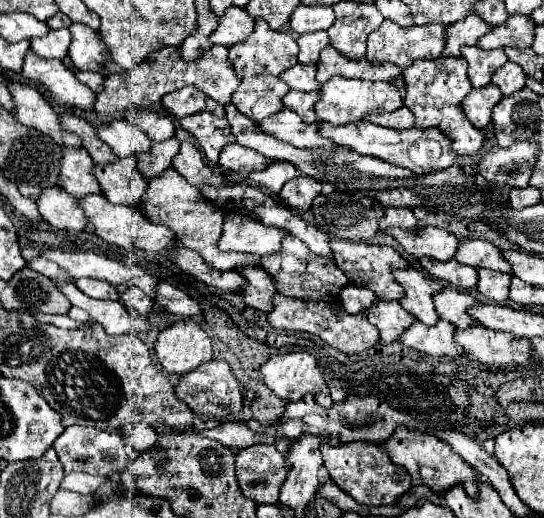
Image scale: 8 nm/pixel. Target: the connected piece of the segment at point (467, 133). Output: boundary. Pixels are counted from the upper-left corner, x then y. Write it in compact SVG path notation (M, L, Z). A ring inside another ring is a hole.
M436 58L436 60L414 60L404 70L406 96L404 106L410 108L416 116L418 128L440 128L452 140L452 152L460 158L474 158L484 150L486 136L482 130L476 130L472 122L468 122L462 100L470 94L472 84L466 74L468 62L464 58Z

